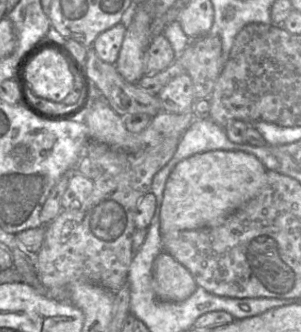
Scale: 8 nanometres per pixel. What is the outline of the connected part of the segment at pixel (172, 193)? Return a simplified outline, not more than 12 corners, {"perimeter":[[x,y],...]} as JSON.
{"perimeter":[[214,150],[171,171],[161,236],[223,224],[257,196],[254,155]]}

